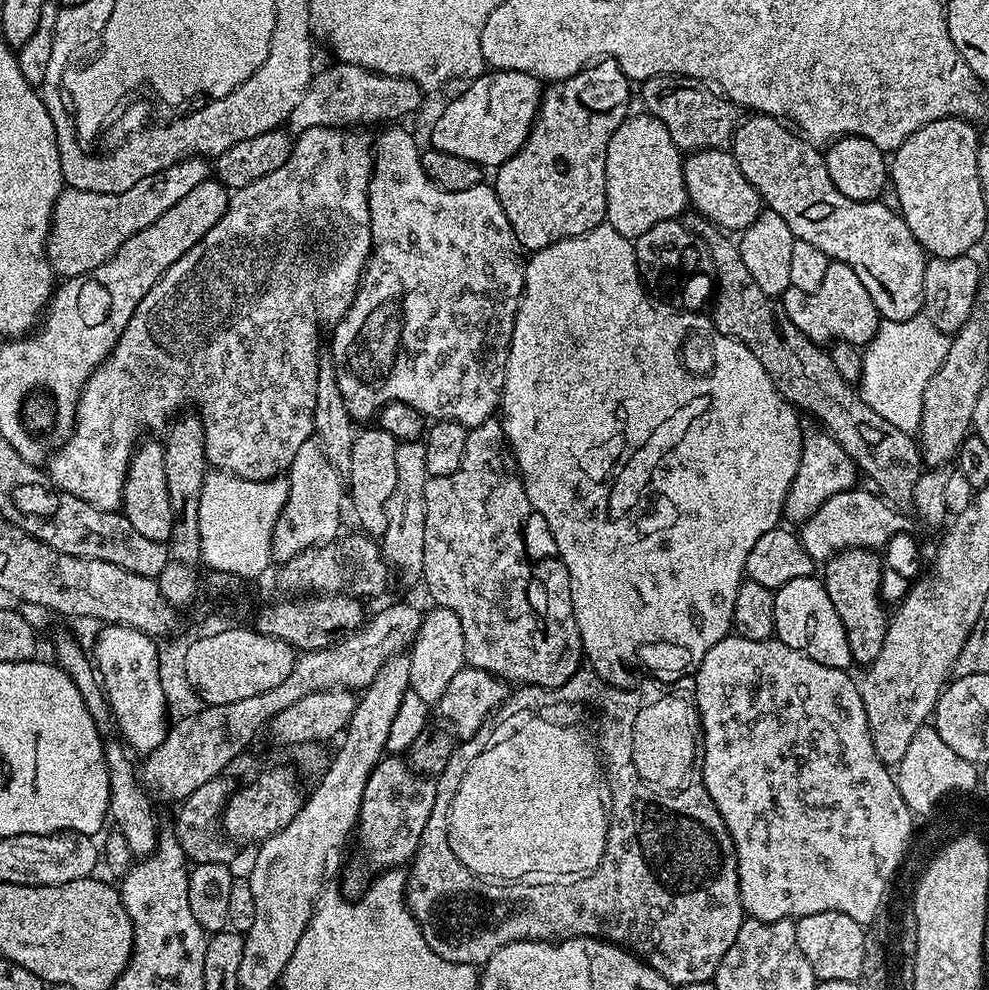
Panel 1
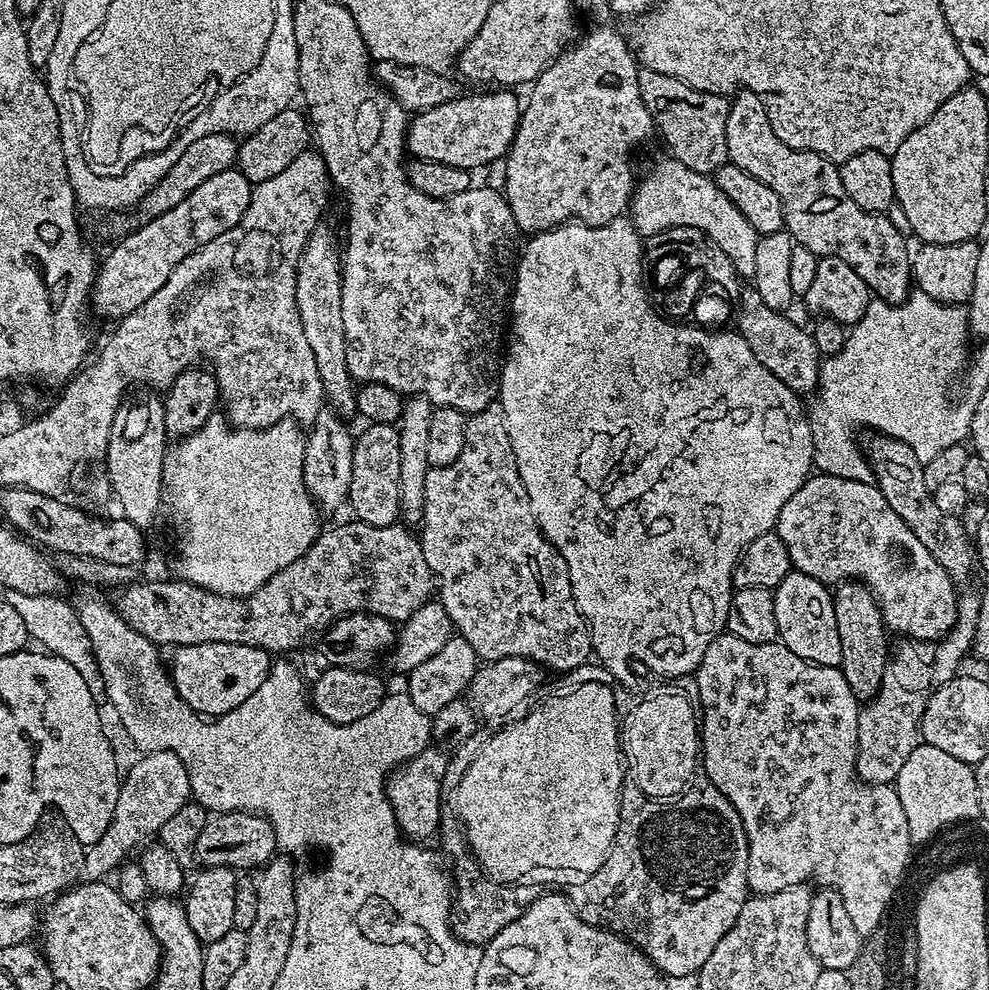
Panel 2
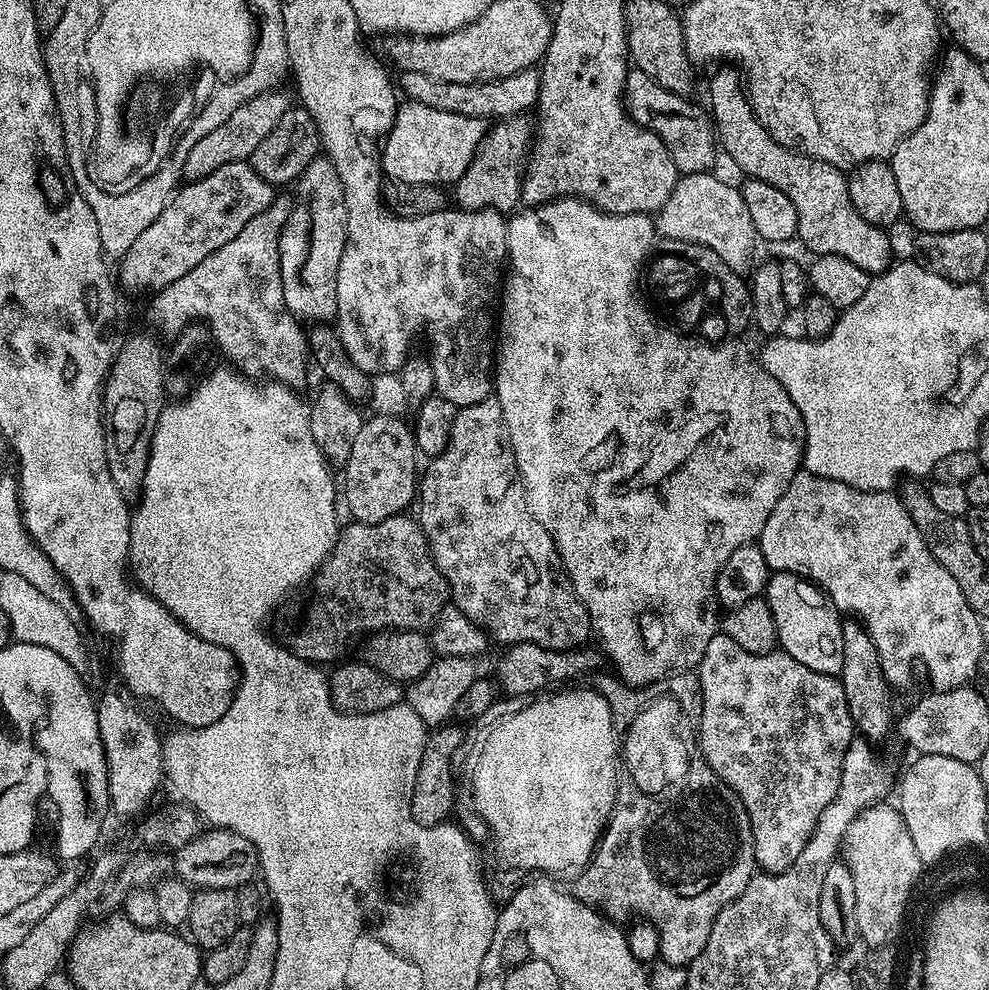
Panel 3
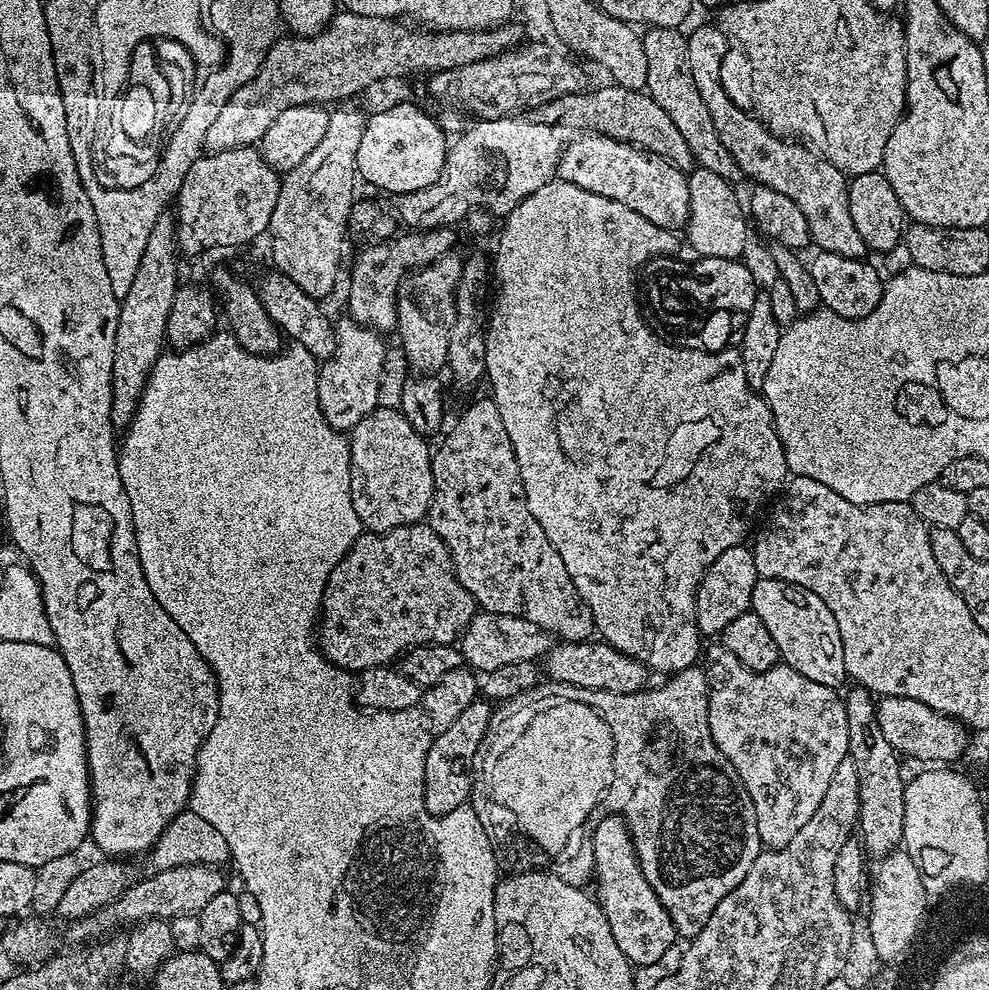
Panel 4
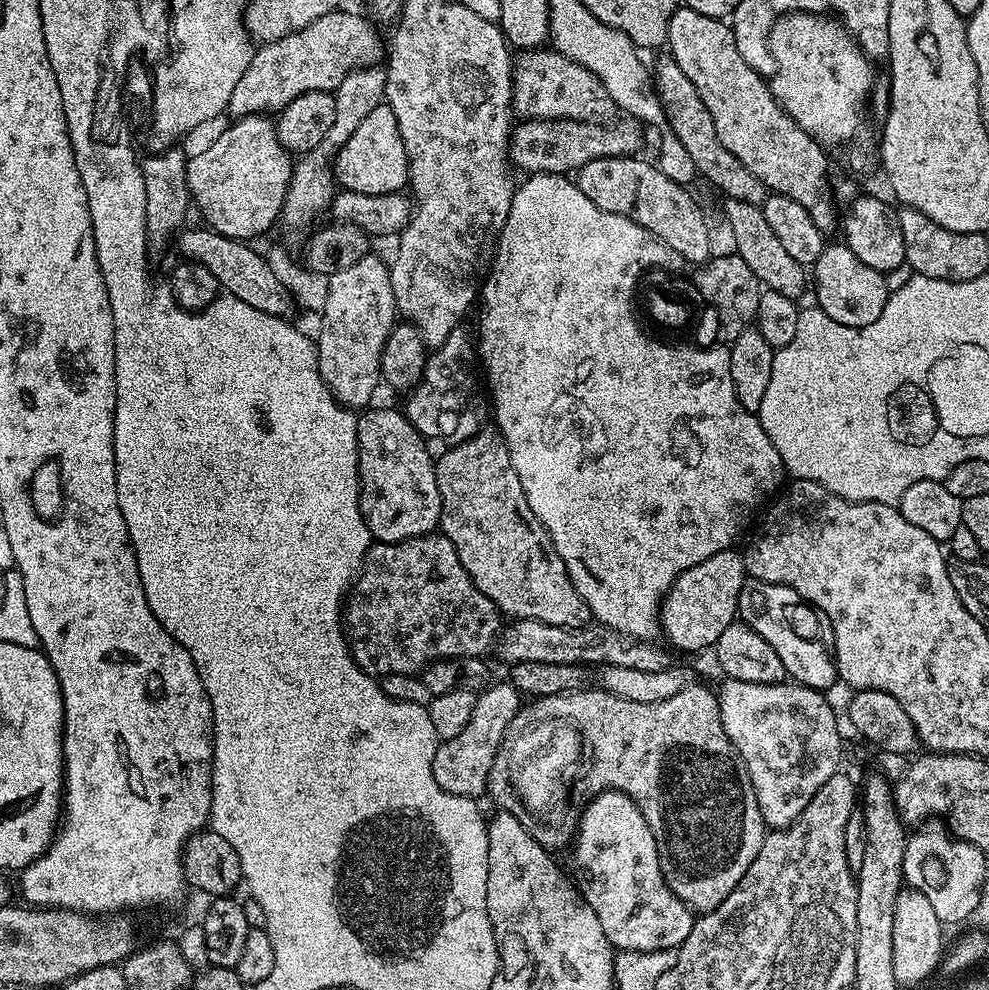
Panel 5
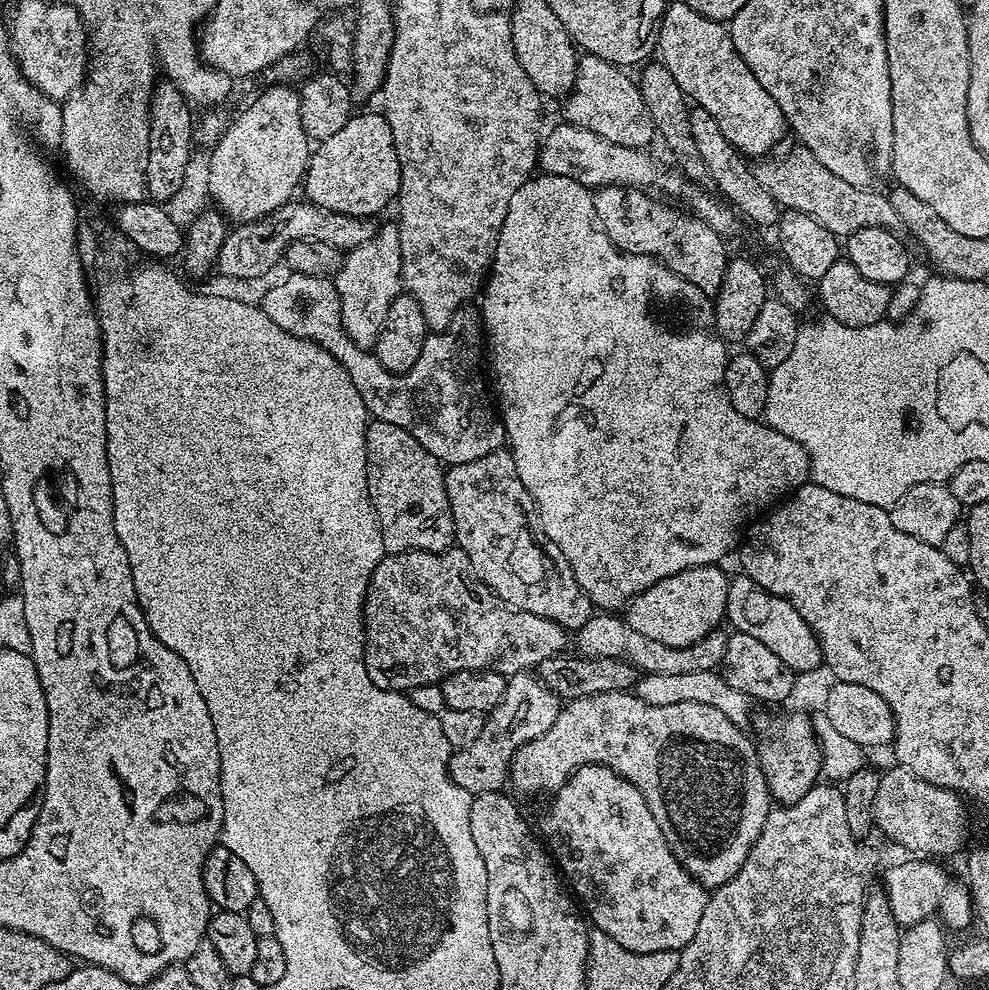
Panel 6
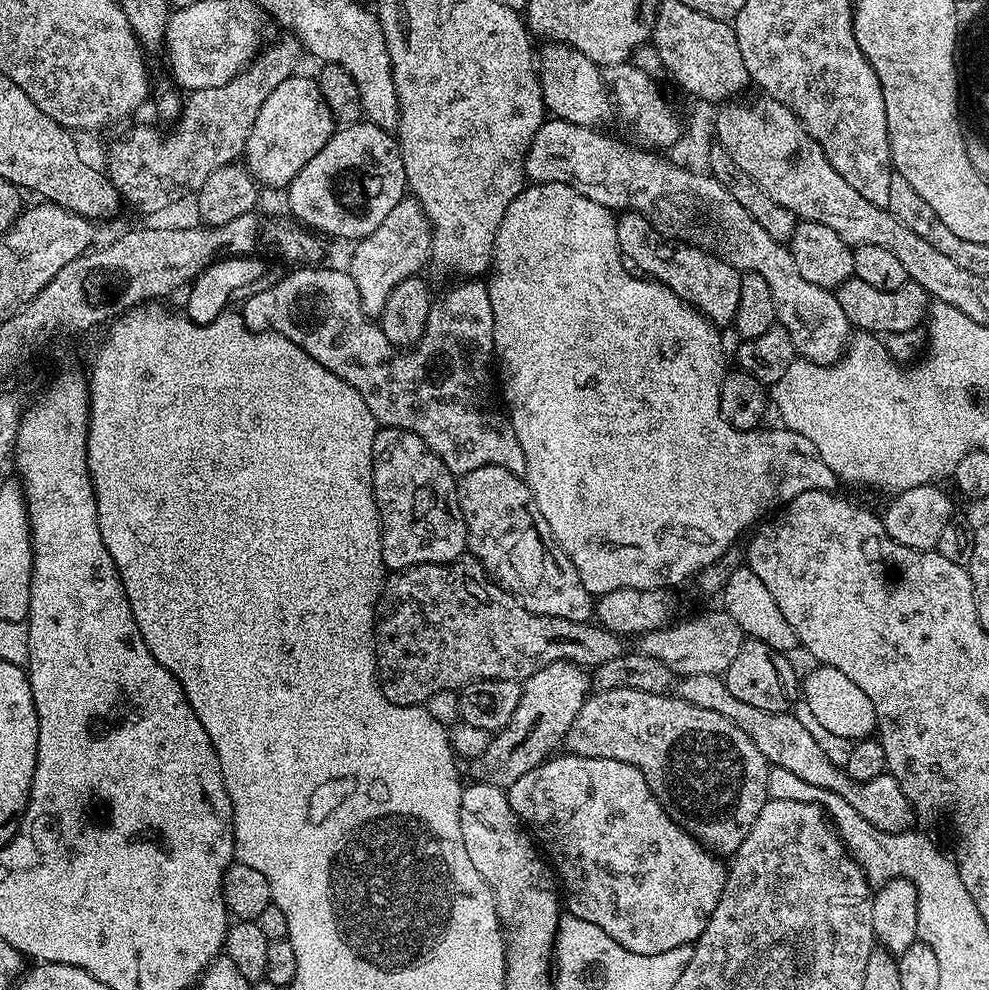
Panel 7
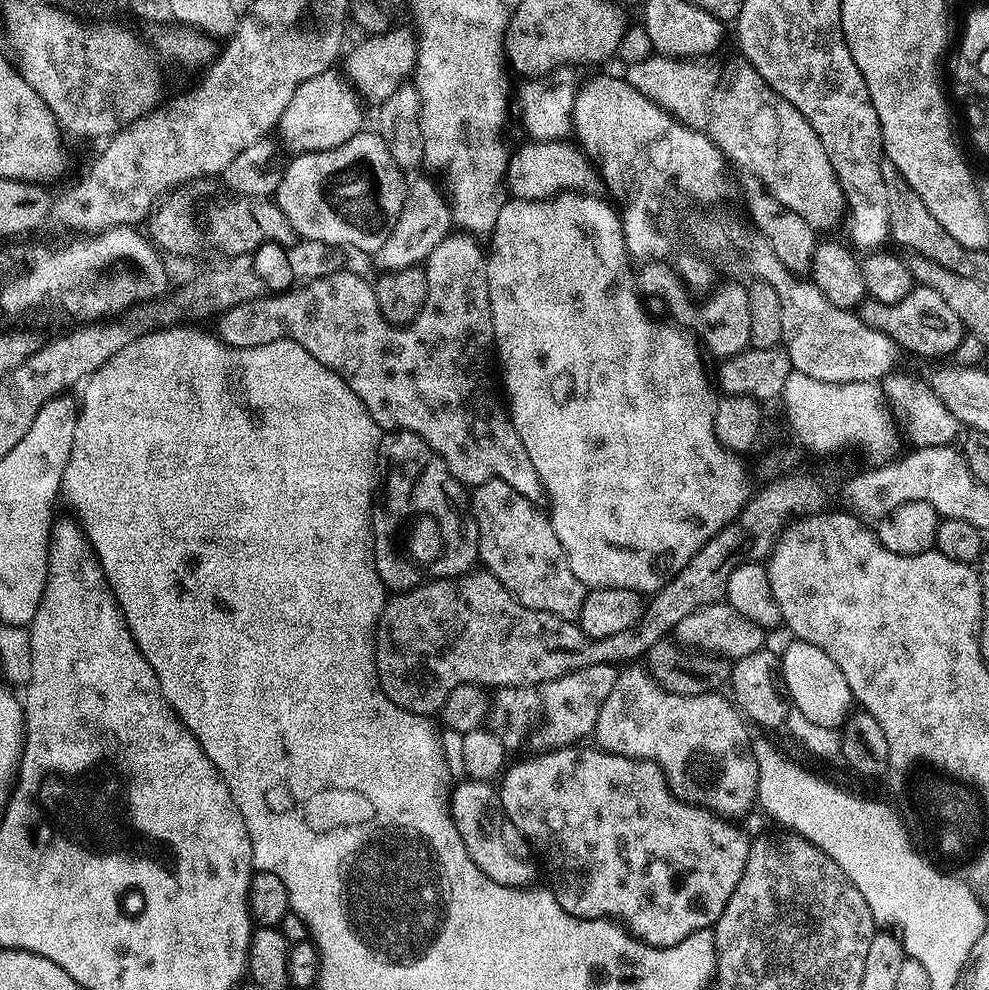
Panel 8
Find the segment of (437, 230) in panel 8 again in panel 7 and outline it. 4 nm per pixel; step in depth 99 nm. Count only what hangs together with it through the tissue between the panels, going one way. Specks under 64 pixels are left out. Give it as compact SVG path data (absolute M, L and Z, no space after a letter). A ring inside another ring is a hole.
M405 196L386 214L385 219L372 234L355 243L350 264L346 266L358 289L364 312L377 317L390 290L402 279L419 273L424 262L427 263L432 249L432 228L425 212L413 196Z

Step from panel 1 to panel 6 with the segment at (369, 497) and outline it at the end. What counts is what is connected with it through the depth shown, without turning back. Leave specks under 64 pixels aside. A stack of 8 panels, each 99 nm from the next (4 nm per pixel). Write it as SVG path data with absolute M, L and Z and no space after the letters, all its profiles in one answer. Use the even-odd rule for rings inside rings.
M372 420L366 434L366 450L368 451L368 493L376 511L376 520L380 523L384 547L389 553L401 551L400 538L403 530L410 528L418 536L415 547L427 552L444 552L453 547L456 539L454 518L448 505L448 495L444 489L444 473L440 461L436 460L425 448L402 426L394 426L385 420Z

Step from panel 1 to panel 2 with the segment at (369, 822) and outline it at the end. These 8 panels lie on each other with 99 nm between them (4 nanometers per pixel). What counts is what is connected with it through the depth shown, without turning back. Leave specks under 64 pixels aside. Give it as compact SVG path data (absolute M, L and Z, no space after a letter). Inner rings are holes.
M440 746L422 749L414 758L399 765L386 780L388 801L394 810L396 824L400 827L401 833L413 842L428 842L431 836L433 839L440 831L440 783L442 778L446 778L449 757L449 753L443 751L445 749Z

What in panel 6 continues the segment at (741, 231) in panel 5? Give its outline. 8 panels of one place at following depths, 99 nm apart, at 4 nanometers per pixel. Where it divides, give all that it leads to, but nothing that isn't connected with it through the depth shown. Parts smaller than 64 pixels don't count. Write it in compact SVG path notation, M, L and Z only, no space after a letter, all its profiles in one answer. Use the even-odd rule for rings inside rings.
M663 62L652 63L645 63L639 69L639 71L641 70L640 76L638 75L640 93L652 119L652 127L658 133L659 139L661 136L668 143L668 148L672 151L673 158L676 159L675 167L679 169L684 178L691 185L697 186L703 191L715 193L714 178L710 178L710 170L706 167L706 161L702 159L697 144L694 143L694 133L690 131L690 101L684 95L682 86L678 86L678 82L674 82L674 74L670 74L668 67Z

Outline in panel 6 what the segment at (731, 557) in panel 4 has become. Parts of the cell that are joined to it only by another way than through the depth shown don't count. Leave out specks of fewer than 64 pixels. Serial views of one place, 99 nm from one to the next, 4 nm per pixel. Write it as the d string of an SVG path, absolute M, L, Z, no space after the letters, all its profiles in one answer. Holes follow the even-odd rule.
M707 564L706 566L694 566L674 574L670 578L662 578L654 582L644 592L638 593L633 600L623 609L622 618L638 634L646 634L646 638L654 638L654 642L662 642L662 646L690 646L706 634L717 631L725 623L728 615L728 582L729 573L723 572L723 567Z

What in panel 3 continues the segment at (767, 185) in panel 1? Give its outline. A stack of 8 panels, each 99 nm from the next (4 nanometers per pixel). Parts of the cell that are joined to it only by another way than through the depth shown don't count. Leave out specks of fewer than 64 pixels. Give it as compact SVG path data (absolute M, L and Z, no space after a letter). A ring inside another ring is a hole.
M720 72L713 78L712 85L708 88L708 96L712 99L710 115L716 125L716 134L723 151L724 148L728 151L729 158L745 172L743 174L745 177L770 182L770 186L778 186L778 190L782 190L782 194L790 198L798 216L796 236L812 251L812 254L816 256L834 254L847 258L848 261L854 262L854 266L869 274L883 274L888 271L894 258L892 258L892 244L884 233L887 231L879 224L866 222L866 218L862 218L862 214L854 210L854 202L850 202L848 193L848 182L841 169L833 164L827 164L824 160L818 160L815 156L793 152L792 149L779 144L766 127L765 121L758 115L751 99L745 93L744 96L740 93L740 88L730 73Z

